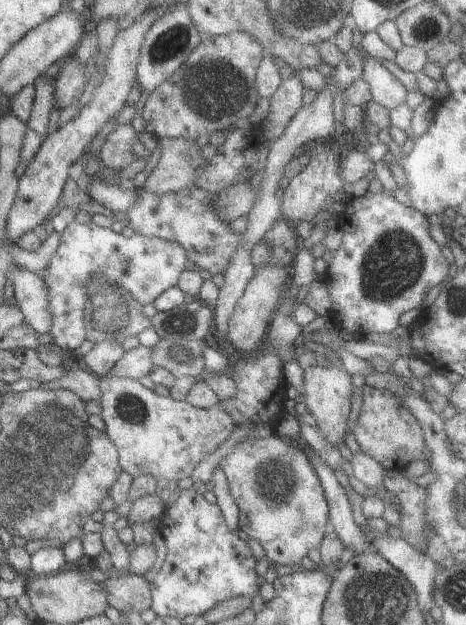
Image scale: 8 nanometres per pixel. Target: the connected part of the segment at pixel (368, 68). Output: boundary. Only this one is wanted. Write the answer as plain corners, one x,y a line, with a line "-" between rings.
365,55
360,78
368,85
370,99
390,110
403,103
406,89
374,57

